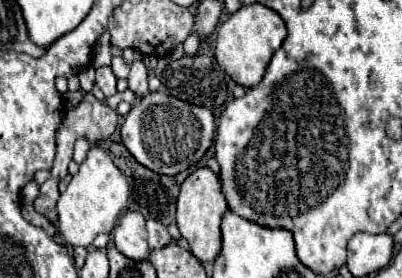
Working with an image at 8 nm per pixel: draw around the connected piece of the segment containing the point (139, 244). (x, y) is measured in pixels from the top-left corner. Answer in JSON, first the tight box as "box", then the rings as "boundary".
{"box":[112,211,150,261],"boundary":[[[138,211],[124,213],[112,235],[116,249],[124,257],[136,261],[148,261],[150,247],[146,243],[146,219]]]}

